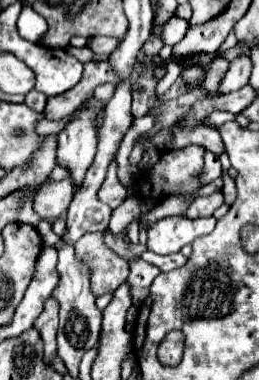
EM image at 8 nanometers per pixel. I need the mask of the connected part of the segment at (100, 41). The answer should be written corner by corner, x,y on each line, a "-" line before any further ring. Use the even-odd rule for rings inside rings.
95,36
88,39
87,45
95,54
110,55
119,45
120,40
113,37

